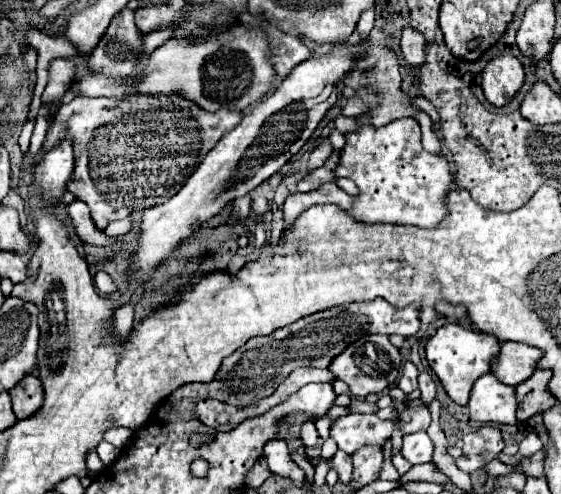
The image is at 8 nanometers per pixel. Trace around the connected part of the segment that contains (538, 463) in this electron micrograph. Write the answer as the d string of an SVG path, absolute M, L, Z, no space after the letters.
M537 452L537 454L529 456L529 458L521 458L521 462L517 462L513 466L513 470L523 472L525 476L539 478L539 476L543 476L543 460L545 460L545 454L543 452Z

